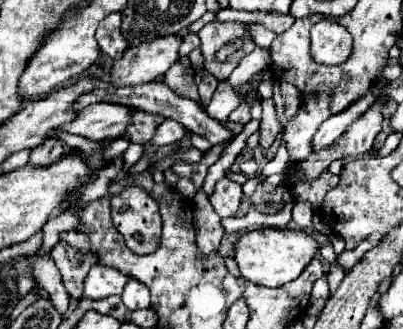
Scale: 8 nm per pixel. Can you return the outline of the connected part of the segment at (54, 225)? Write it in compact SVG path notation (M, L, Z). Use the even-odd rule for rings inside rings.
M74 209L70 211L62 211L60 215L52 217L44 227L42 227L42 233L44 233L44 239L42 239L42 245L36 253L50 253L52 247L58 243L58 235L62 231L70 231L70 229L76 229L78 227L78 213L74 213Z

